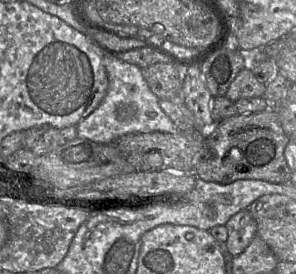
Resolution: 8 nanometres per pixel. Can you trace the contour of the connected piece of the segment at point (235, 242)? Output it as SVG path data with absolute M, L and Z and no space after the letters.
M241 210L225 224L227 230L226 246L228 254L241 254L256 235L256 221L248 210Z

